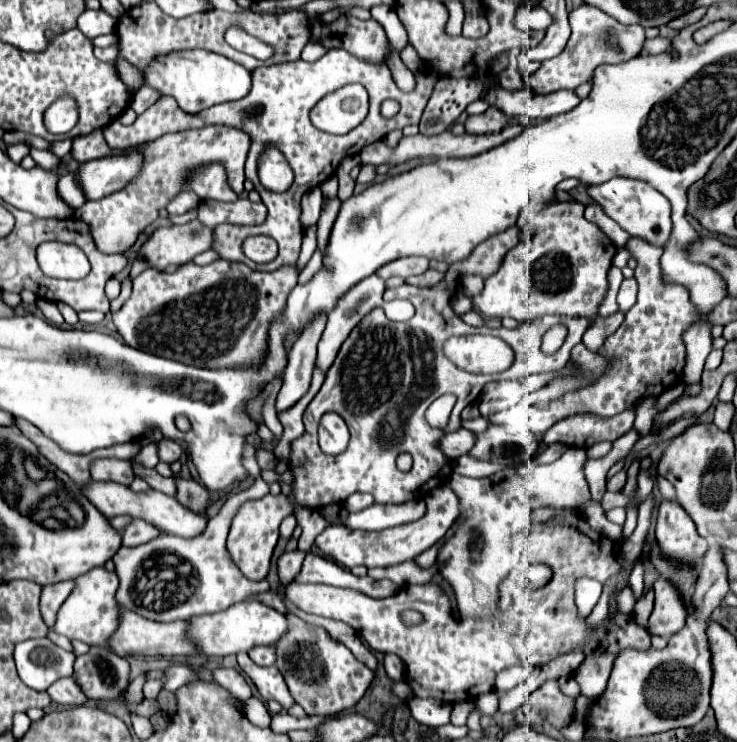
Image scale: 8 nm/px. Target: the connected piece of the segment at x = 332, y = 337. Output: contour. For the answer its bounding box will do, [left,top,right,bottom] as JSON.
[316,275,386,371]

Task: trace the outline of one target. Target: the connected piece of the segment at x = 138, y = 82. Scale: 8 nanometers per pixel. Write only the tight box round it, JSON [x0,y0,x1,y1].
[117,59,143,92]

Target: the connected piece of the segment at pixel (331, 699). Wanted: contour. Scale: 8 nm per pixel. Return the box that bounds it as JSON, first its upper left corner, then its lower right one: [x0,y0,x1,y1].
[274,613,374,715]

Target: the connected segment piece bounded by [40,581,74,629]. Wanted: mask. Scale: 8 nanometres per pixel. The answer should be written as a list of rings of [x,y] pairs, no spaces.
[[[62,581],[56,585],[44,585],[42,587],[42,595],[40,595],[40,613],[44,623],[52,629],[54,621],[56,621],[56,613],[60,609],[60,605],[66,601],[66,597],[70,595],[70,591],[74,589],[74,581]]]

